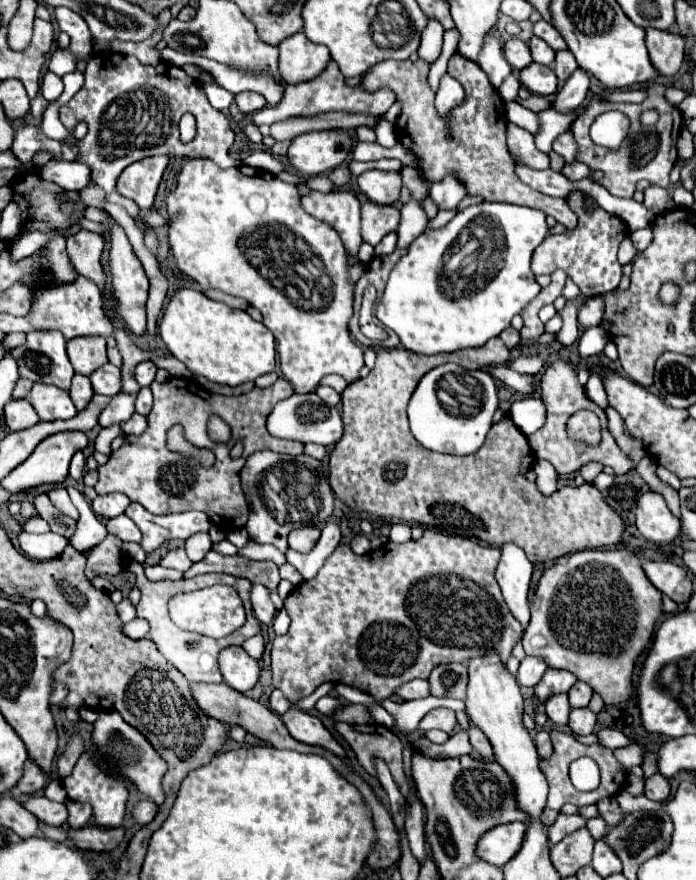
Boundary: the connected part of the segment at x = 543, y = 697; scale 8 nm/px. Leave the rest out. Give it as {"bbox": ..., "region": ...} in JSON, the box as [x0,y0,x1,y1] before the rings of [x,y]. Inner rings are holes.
{"bbox":[534,668,575,713],"region":[[[548,668],[541,681],[534,687],[534,696],[538,700],[536,713],[545,713],[545,701],[552,695],[567,693],[575,683],[575,675],[569,671]]]}

